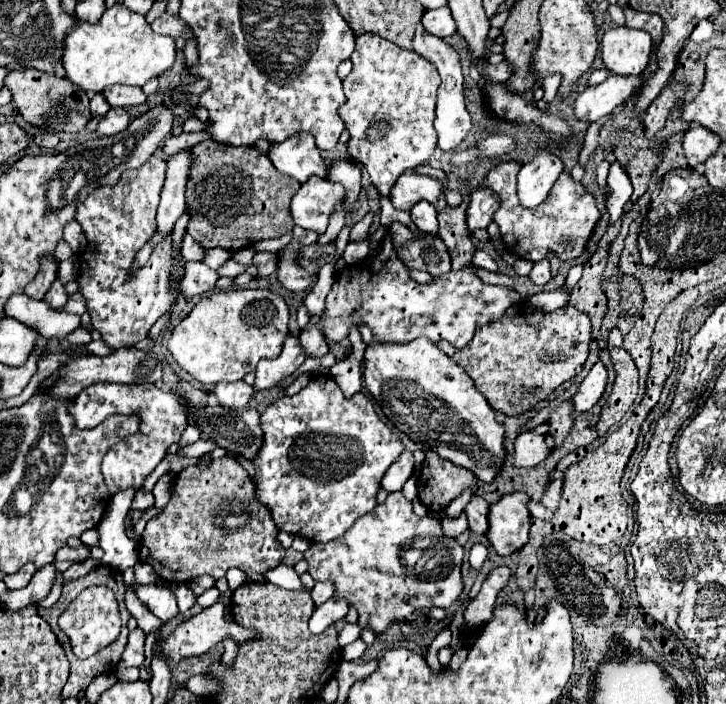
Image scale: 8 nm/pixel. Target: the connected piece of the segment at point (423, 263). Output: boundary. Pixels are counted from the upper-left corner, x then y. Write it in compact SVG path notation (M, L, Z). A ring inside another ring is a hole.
M393 223L389 231L393 233L393 245L397 249L397 255L409 269L427 271L433 277L451 271L449 251L439 237L425 237L425 233L415 237L401 223Z

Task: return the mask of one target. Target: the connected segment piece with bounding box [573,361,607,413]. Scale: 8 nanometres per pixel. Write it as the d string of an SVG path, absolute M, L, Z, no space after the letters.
M599 361L591 367L589 375L583 379L583 383L579 385L577 393L573 395L573 407L575 411L589 411L603 395L607 385L607 369L605 365Z

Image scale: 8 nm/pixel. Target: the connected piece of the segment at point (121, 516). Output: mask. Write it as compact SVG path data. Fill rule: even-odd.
M133 489L129 493L117 493L111 497L111 503L97 525L99 547L105 551L101 563L115 569L129 569L137 559L137 543L125 535L125 517L129 513L129 501L133 499Z

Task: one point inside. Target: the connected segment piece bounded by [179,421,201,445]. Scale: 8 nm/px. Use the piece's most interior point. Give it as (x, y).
(192, 433)

